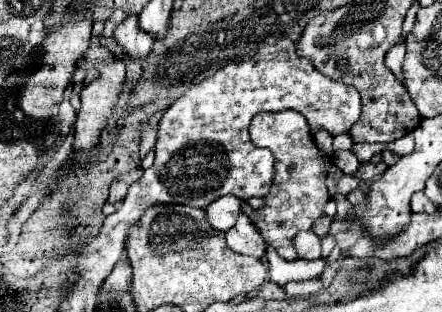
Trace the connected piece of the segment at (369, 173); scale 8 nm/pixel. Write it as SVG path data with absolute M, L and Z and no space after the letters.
M363 162L360 163L360 166L355 173L355 177L361 181L368 181L370 179L375 179L375 177L379 177L379 175L383 174L387 168L388 167L384 162L378 164Z

